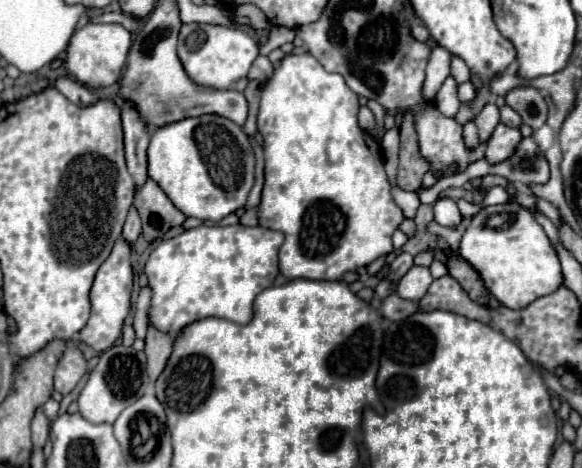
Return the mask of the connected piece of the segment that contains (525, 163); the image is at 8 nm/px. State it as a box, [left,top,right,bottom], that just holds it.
[490,138,550,184]

